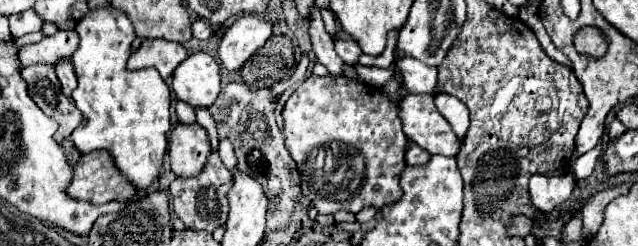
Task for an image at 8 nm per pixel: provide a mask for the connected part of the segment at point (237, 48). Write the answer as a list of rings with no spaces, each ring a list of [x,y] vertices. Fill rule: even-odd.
[[[242,16],[230,28],[226,28],[220,46],[220,64],[234,72],[244,66],[244,62],[272,36],[272,24],[262,16]]]

